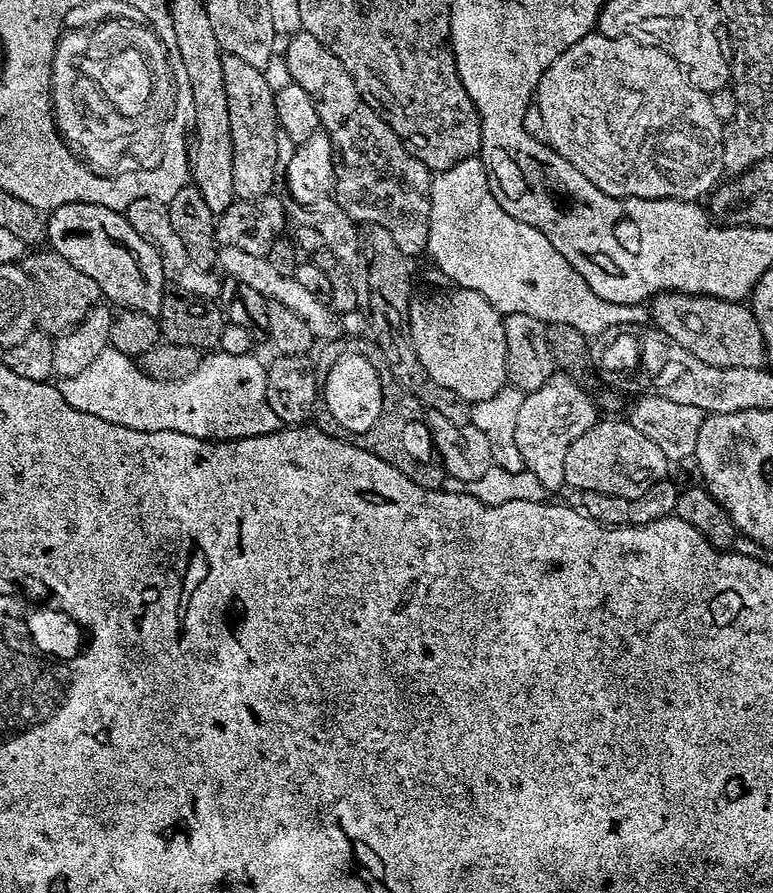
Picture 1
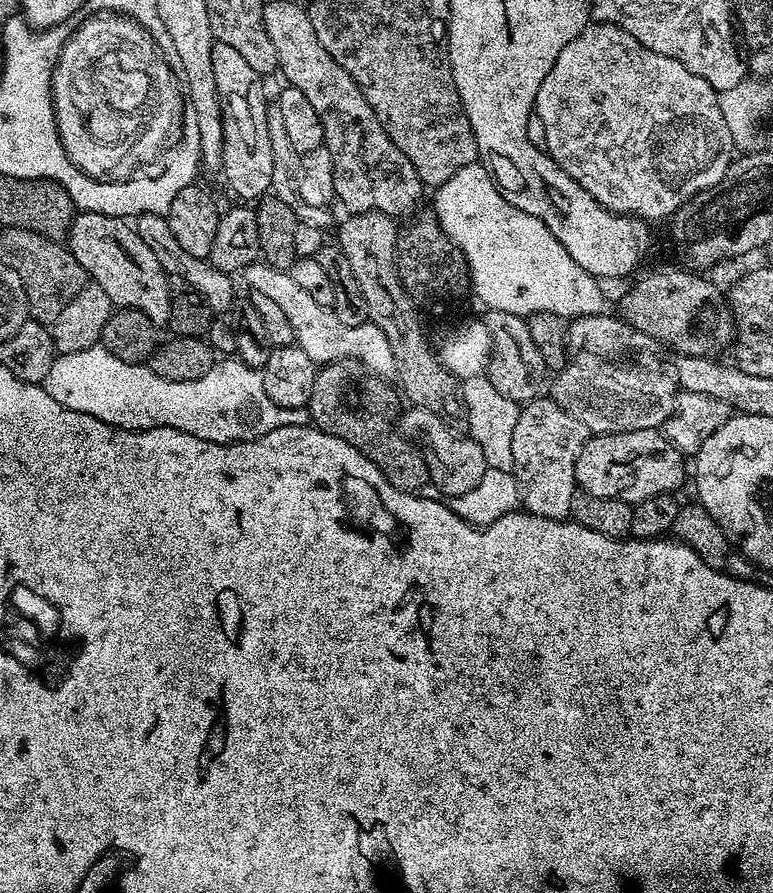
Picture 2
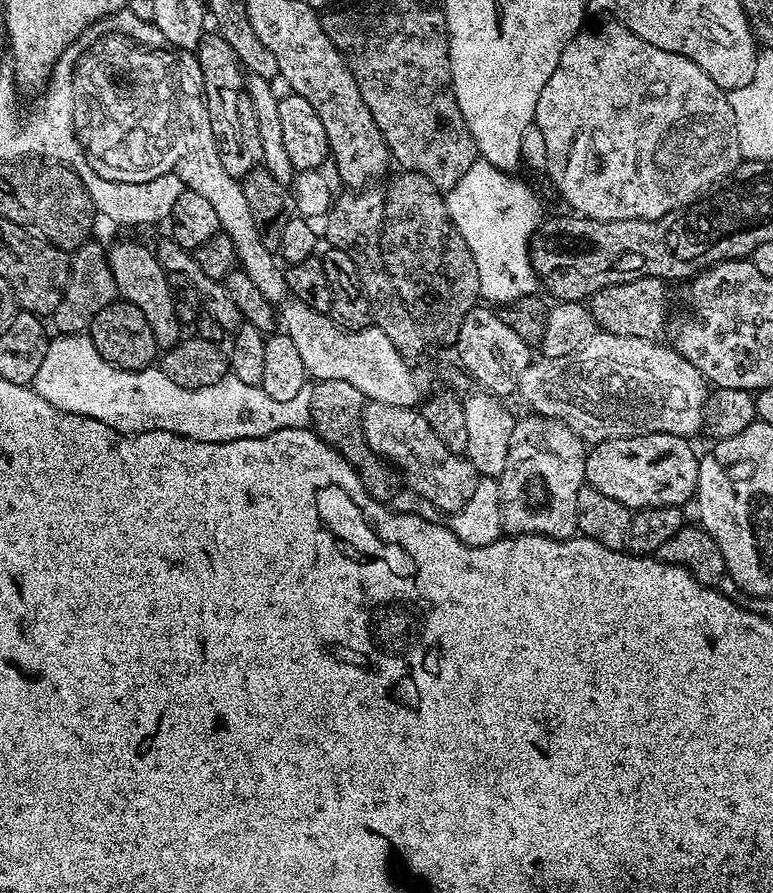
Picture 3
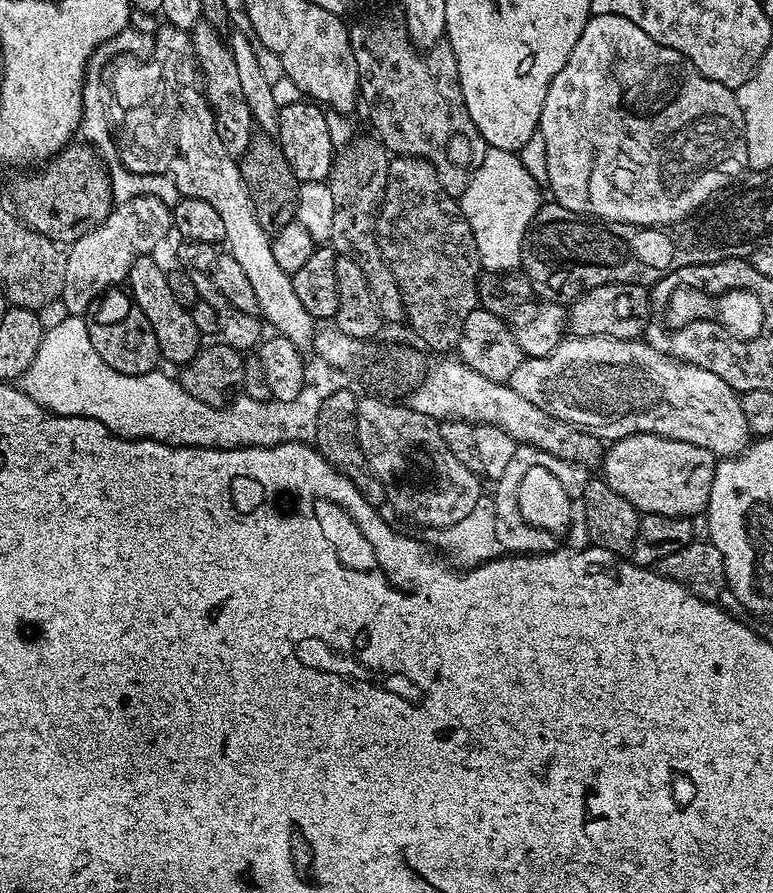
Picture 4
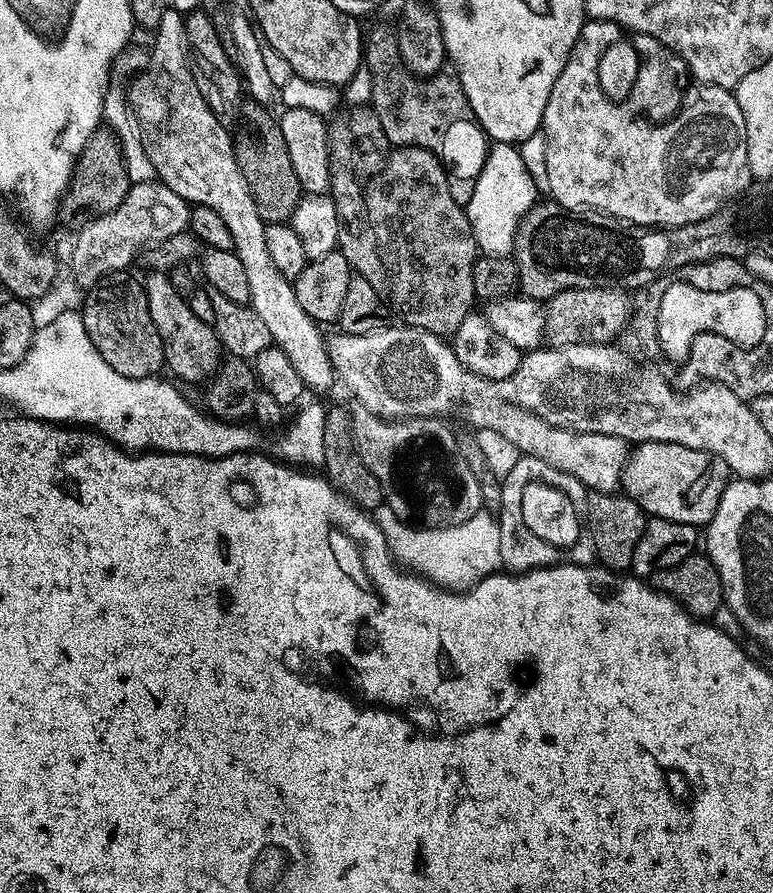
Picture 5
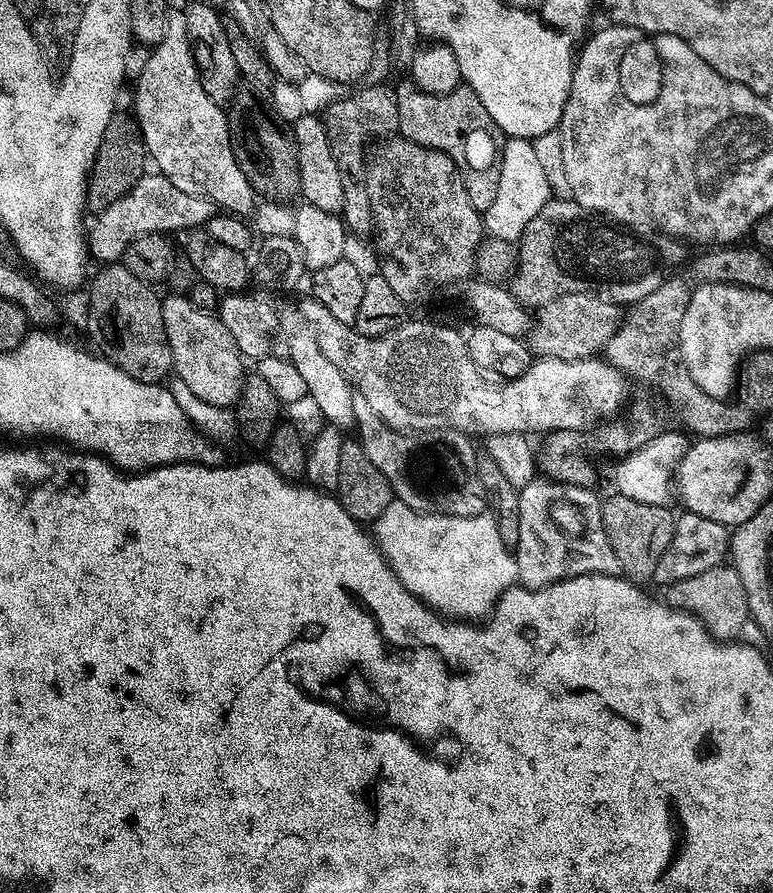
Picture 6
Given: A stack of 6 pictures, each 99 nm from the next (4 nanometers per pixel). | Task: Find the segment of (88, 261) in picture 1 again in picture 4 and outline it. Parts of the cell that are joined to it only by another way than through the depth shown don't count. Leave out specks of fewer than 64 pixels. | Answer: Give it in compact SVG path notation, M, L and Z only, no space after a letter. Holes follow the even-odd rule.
M151 255L139 256L128 267L126 288L131 298L146 314L146 322L150 322L154 338L158 338L158 350L165 361L183 366L195 358L202 347L202 335L195 328L189 309L178 306L174 294L170 294L168 272L160 269L160 264Z

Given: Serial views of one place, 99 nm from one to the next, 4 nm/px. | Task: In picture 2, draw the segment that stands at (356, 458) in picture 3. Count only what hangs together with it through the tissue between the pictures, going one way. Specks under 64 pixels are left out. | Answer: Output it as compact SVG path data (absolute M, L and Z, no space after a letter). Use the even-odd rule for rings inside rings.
M348 362L325 364L317 371L314 378L314 390L310 390L310 398L306 405L311 423L326 434L334 434L334 438L342 438L342 442L350 442L354 450L358 450L394 486L403 492L419 493L424 483L430 480L430 465L425 453L421 452L411 440L400 433L398 417L402 411L402 396L395 387L368 388L360 396L360 404L351 408L344 401L344 387L352 376L353 365Z

